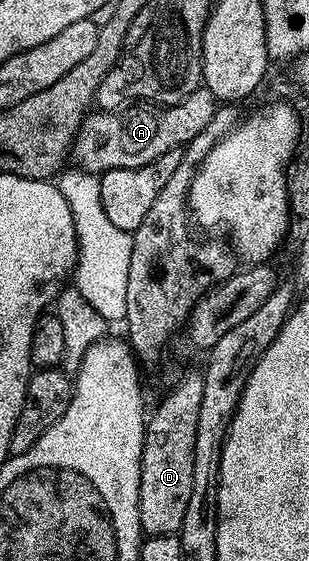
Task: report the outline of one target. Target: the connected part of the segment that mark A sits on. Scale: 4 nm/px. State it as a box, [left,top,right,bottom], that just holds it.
[71,87,217,175]

